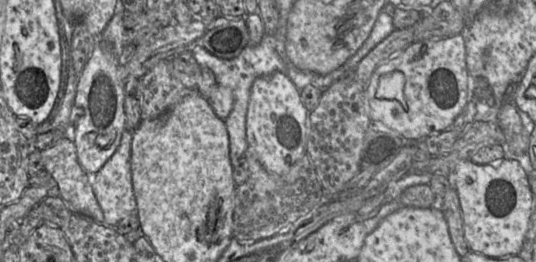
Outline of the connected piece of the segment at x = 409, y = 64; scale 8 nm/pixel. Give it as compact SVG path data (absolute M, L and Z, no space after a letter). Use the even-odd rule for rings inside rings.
M463 36L430 38L413 42L403 51L381 63L365 86L367 113L376 121L398 133L406 141L422 142L427 136L449 130L467 103L468 70Z

